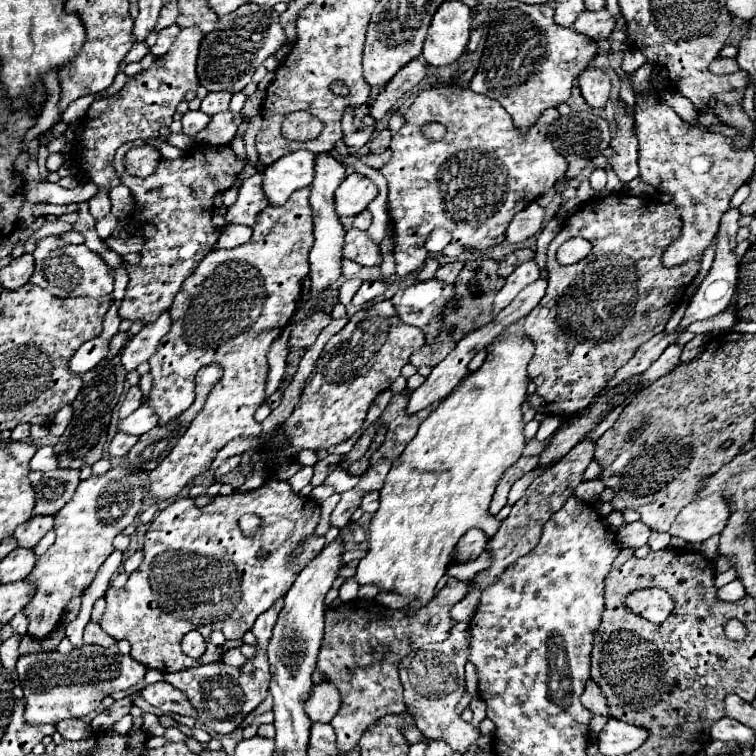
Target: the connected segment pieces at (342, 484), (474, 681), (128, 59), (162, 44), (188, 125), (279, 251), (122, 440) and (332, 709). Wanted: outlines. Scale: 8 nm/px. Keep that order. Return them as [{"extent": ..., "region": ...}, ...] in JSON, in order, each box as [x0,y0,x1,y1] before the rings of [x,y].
[{"extent":[324,470,360,492],"region":[[[332,470],[332,472],[326,476],[324,486],[332,486],[334,490],[342,492],[342,490],[354,488],[360,479],[360,476],[351,476],[348,472],[342,472],[342,470]]]},{"extent":[466,662,478,694],"region":[[[472,662],[466,664],[466,690],[472,694],[476,694],[476,690],[478,690],[478,672]]]},{"extent":[119,41,149,70],"region":[[[146,41],[133,44],[129,53],[120,64],[119,69],[123,70],[129,63],[139,62],[148,53],[149,48],[146,44]]]},{"extent":[150,24,180,56],"region":[[[172,24],[172,26],[160,30],[160,32],[158,32],[158,40],[156,40],[156,44],[150,48],[150,54],[154,54],[154,56],[162,56],[162,54],[166,54],[168,48],[172,46],[174,38],[178,36],[178,32],[180,32],[180,26],[176,26],[176,24]]]},{"extent":[182,110,210,136],"region":[[[194,110],[194,112],[186,112],[184,116],[182,116],[182,134],[186,134],[186,136],[196,136],[200,130],[204,130],[206,128],[206,124],[210,122],[210,116],[206,116],[204,112],[200,112],[200,110]]]},{"extent":[148,188,314,500],"region":[[[302,188],[284,206],[264,208],[258,214],[252,238],[244,246],[210,252],[176,294],[170,306],[172,326],[158,342],[158,350],[150,360],[154,386],[148,404],[156,410],[158,424],[176,422],[192,406],[196,396],[194,378],[202,366],[218,364],[224,374],[170,454],[148,474],[148,494],[152,500],[178,496],[190,480],[212,466],[216,454],[230,440],[254,440],[262,434],[254,412],[266,398],[268,350],[294,314],[302,294],[302,280],[308,274],[308,254],[314,242],[308,194],[310,188]]]},{"extent":[108,434,138,458],"region":[[[116,434],[108,446],[108,452],[112,458],[120,458],[126,456],[130,452],[130,448],[138,442],[136,436],[128,436],[128,434]]]},{"extent":[306,682,340,722],"region":[[[320,682],[314,690],[312,696],[306,702],[308,708],[308,716],[312,718],[312,722],[322,720],[322,722],[330,722],[334,718],[334,714],[338,712],[338,704],[340,704],[340,694],[336,688],[332,688],[326,682]]]}]

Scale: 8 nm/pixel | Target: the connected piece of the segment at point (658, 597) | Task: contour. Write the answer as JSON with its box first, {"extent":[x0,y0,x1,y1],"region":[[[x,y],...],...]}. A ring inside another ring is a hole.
{"extent":[626,588,672,624],"region":[[[660,588],[638,590],[638,592],[630,594],[630,596],[626,598],[626,606],[628,606],[632,612],[648,618],[648,620],[654,622],[654,624],[662,622],[662,620],[672,612],[672,600],[670,600],[670,596],[668,596],[664,590],[660,590]]]}

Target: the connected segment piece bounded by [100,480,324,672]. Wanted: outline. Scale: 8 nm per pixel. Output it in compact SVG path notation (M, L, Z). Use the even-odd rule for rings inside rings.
M270 480L258 490L246 494L216 496L214 502L204 508L198 508L192 498L178 498L176 502L166 506L160 514L156 514L156 518L152 520L146 532L144 560L140 568L130 574L126 586L118 590L108 588L106 592L108 606L100 620L102 630L116 640L128 640L132 644L132 652L130 652L132 658L160 672L176 672L182 668L192 668L196 664L220 660L218 650L206 650L206 654L198 660L184 656L184 652L180 652L180 640L190 630L198 630L206 642L210 640L210 634L214 630L220 630L226 636L226 640L242 638L242 634L252 628L254 620L262 612L266 612L276 602L276 598L284 598L284 594L290 590L292 582L296 580L296 574L300 574L300 570L304 570L304 566L312 558L316 558L316 554L320 554L320 550L324 548L324 538L318 538L318 546L316 546L316 536L312 536L310 530L310 520L308 520L310 516L318 516L320 522L320 506L310 498L298 496L290 488L290 484L282 480ZM240 512L258 512L262 516L262 532L258 532L254 538L244 538L236 524ZM280 520L290 520L294 528L290 536L276 550L266 550L264 534L268 534L268 528L272 528ZM300 540L306 540L304 552L294 562L294 566L288 566L286 558Z

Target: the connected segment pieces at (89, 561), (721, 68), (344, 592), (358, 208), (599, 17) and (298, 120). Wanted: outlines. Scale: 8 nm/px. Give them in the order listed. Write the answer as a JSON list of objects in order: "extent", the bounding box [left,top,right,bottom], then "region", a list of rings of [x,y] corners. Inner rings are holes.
[{"extent":[22,466,144,638],"region":[[[120,466],[108,470],[102,476],[90,476],[88,480],[80,482],[72,500],[54,516],[56,542],[24,578],[34,586],[34,596],[22,610],[30,620],[28,634],[32,638],[46,638],[60,622],[66,602],[72,596],[82,594],[92,584],[102,562],[114,552],[114,536],[130,526],[136,514],[142,510],[142,498],[144,482],[140,476]]]},{"extent":[710,56,740,74],"region":[[[718,56],[718,58],[714,58],[714,62],[710,64],[710,70],[712,70],[714,74],[730,74],[730,72],[736,72],[736,70],[740,70],[740,68],[738,68],[738,64],[736,64],[734,58]]]},{"extent":[340,578,358,602],"region":[[[346,578],[346,582],[340,586],[340,598],[342,602],[350,602],[358,596],[358,582],[354,578]]]},{"extent":[334,172,378,218],"region":[[[358,172],[346,176],[334,196],[338,216],[352,218],[352,216],[360,214],[370,204],[370,200],[376,198],[376,194],[378,194],[378,188],[370,178],[358,174]]]},{"extent":[574,10,616,42],"region":[[[600,10],[600,12],[582,12],[576,22],[574,22],[574,30],[592,38],[594,42],[598,40],[604,40],[610,36],[612,28],[614,28],[616,20],[606,12],[606,10]]]},{"extent":[282,112,322,140],"region":[[[308,112],[288,114],[288,122],[282,124],[282,134],[288,140],[312,140],[322,132],[322,122]]]}]

